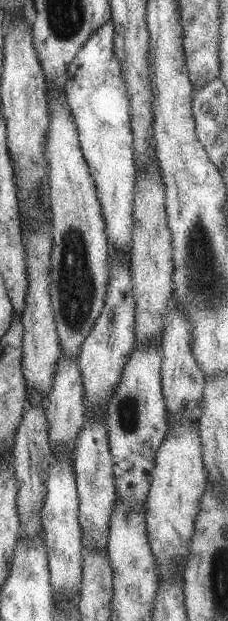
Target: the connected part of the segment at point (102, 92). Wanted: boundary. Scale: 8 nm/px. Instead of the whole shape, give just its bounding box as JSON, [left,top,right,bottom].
[63,20,135,255]

